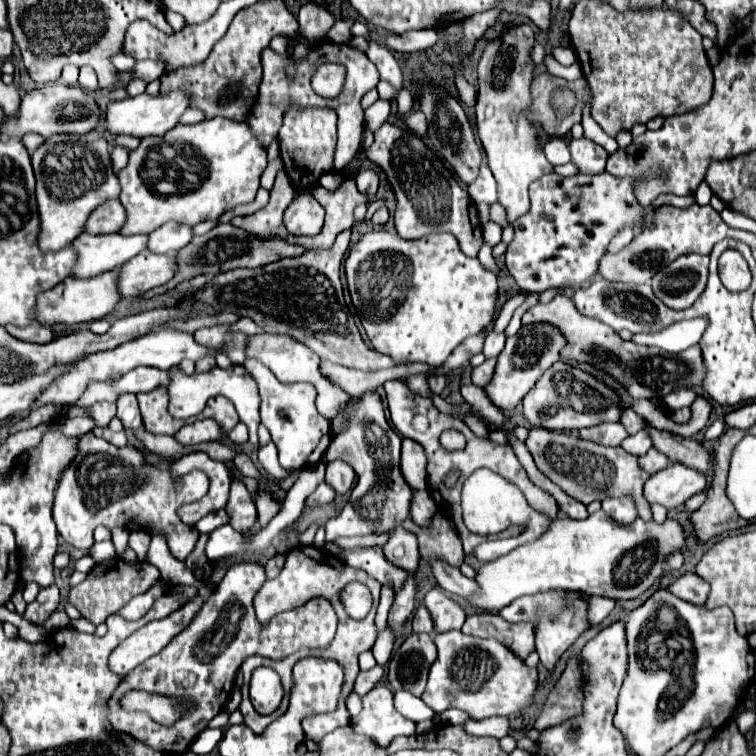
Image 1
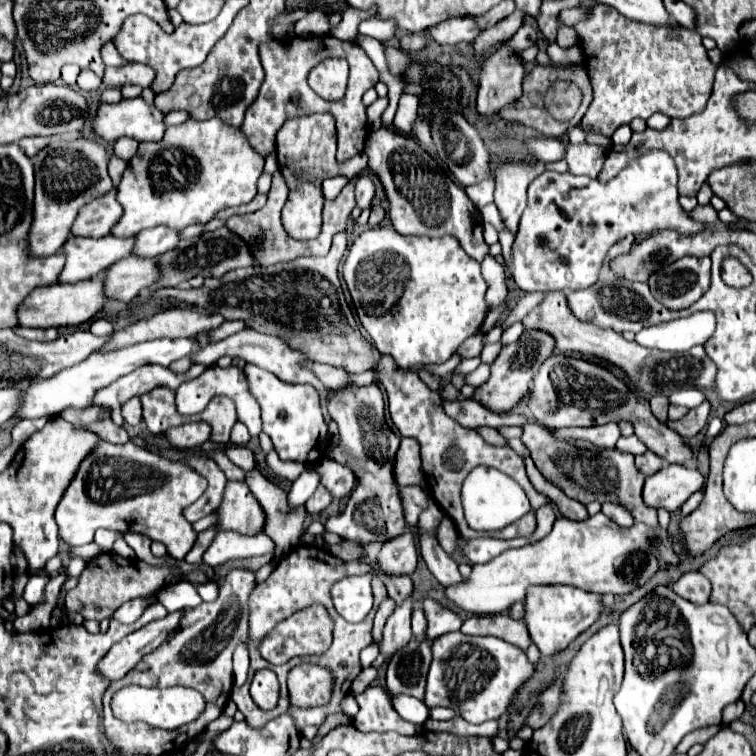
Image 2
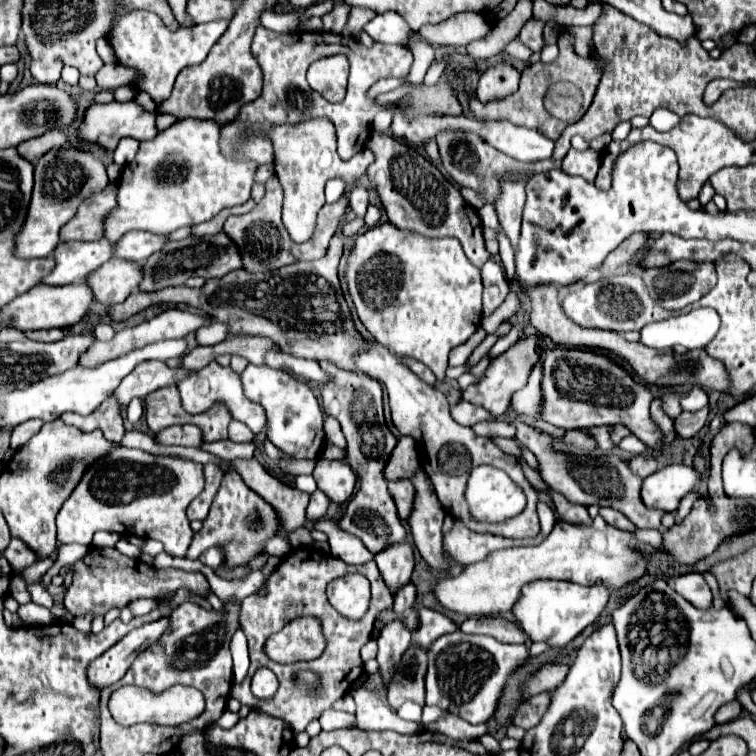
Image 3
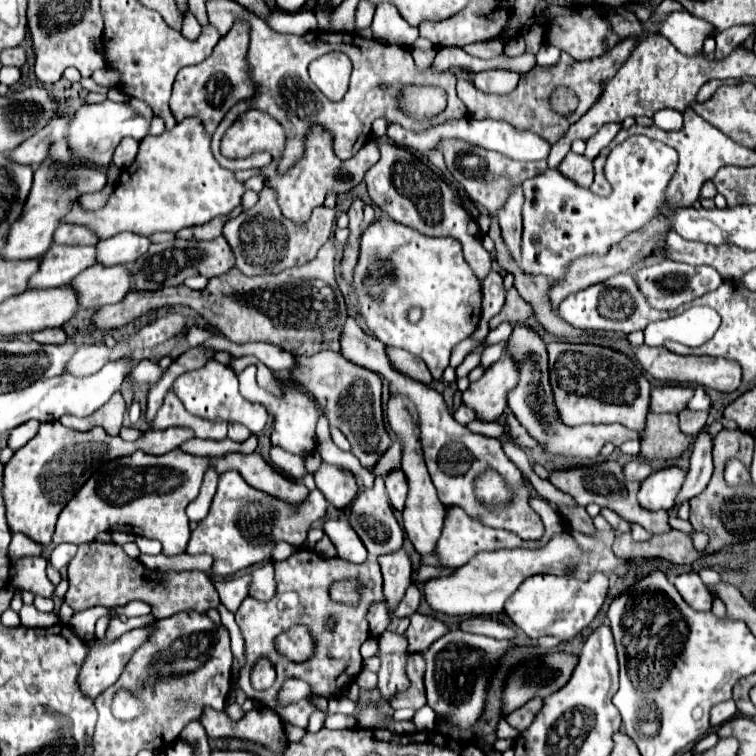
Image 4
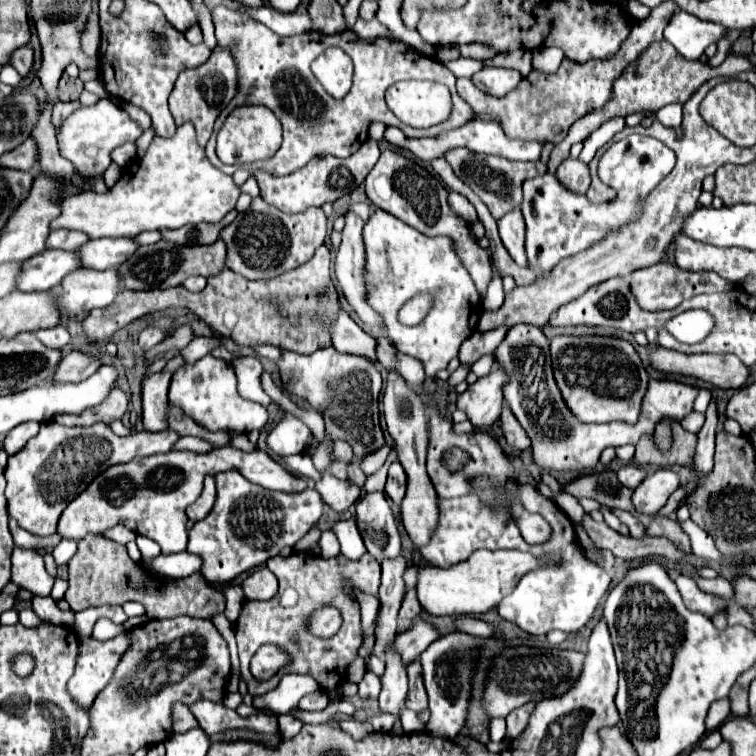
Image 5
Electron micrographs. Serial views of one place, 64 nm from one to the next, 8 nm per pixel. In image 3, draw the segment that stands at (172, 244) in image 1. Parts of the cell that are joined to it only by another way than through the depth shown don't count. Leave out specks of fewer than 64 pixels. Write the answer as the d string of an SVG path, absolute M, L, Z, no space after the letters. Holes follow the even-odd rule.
M132 230L132 232L126 232L116 242L116 252L112 252L112 258L140 262L140 260L146 260L152 252L158 252L164 244L166 244L164 236Z

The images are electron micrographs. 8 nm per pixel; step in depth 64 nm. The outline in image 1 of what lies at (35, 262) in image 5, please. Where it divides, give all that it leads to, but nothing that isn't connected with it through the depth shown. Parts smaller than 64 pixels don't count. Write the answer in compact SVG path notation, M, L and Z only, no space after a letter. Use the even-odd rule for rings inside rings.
M80 234L72 248L76 252L76 268L72 278L92 278L108 270L120 268L146 248L146 236L122 236L122 234Z

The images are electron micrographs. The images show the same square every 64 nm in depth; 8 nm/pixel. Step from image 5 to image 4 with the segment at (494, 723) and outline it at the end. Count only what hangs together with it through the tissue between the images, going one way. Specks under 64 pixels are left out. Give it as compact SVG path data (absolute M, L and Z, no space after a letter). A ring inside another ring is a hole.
M504 718L498 720L498 726L496 726L496 738L510 738L514 740L518 736L518 730L512 730L510 724L504 722Z

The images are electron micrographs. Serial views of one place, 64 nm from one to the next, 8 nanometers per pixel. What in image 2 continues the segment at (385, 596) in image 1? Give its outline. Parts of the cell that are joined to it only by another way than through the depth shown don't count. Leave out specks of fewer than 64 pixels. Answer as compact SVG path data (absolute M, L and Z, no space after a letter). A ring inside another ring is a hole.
M388 598L386 602L382 602L382 606L378 608L376 612L376 618L374 618L374 630L372 630L372 636L374 636L374 642L378 642L382 638L382 628L386 624L386 618L394 612L394 602Z

